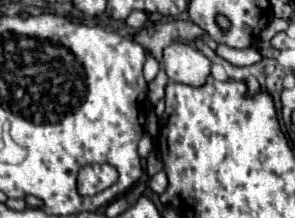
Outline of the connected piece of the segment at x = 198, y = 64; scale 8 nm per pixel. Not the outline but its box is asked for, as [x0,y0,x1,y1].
[163,42,211,86]

